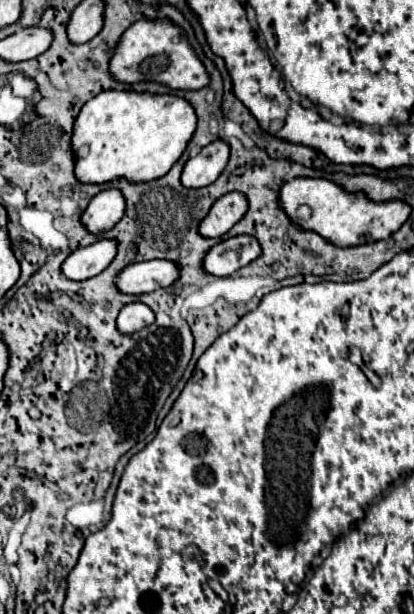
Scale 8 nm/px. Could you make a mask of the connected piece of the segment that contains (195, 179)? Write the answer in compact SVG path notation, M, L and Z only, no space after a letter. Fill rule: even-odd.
M217 139L207 147L203 147L199 155L187 161L187 165L183 167L181 183L193 189L211 185L223 173L227 163L229 163L229 145L223 139Z

